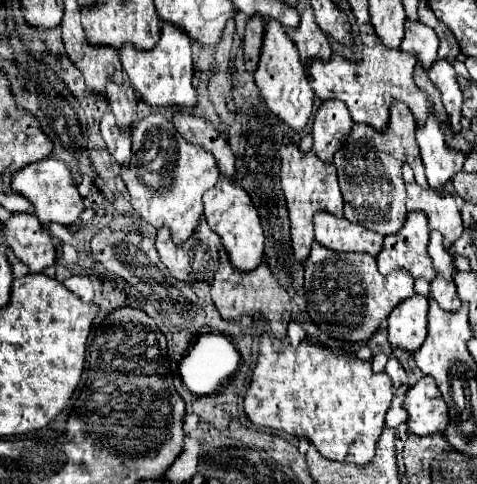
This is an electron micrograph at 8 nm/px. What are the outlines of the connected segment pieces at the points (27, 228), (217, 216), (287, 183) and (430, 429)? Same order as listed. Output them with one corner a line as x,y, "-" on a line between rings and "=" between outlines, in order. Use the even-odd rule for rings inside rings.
13,212
3,224
3,238
13,254
27,264
31,272
43,272
57,260
51,236
43,230
35,214
=
221,176
217,186
203,196
203,204
205,204
205,220
207,220
209,228
215,234
219,234
231,266
243,274
253,272
263,262
265,236
263,236
259,214
251,202
251,198
245,194
245,190
241,190
241,186
237,186
237,182
231,182
=
289,138
281,144
281,190
289,210
291,222
291,248
295,262
303,264
311,252
313,244
313,216
317,212
329,212
333,216
343,216
343,198
337,184
337,170
321,162
313,152
303,154
=
421,378
415,386
411,386
403,406
409,414
407,428
411,434
429,436
445,430
449,424
449,410
445,410
445,402
441,402
441,394
437,394
433,378

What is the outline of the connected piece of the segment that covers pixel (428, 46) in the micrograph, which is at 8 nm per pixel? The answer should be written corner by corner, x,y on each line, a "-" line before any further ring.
417,22
405,24
405,38
401,42
401,50
417,56
423,70
429,70
437,60
437,46
439,46
439,40
435,30

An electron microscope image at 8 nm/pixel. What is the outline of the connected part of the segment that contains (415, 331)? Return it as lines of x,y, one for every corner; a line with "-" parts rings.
413,294
393,310
387,320
387,336
393,348
401,348
409,354
419,350
427,336
427,310
429,302
425,296

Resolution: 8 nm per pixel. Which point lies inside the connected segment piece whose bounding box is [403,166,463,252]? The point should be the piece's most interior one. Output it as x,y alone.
443,215

